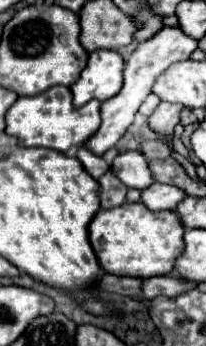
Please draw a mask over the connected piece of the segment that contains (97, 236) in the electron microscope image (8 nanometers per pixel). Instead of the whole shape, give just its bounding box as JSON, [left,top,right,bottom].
[89,203,185,279]

